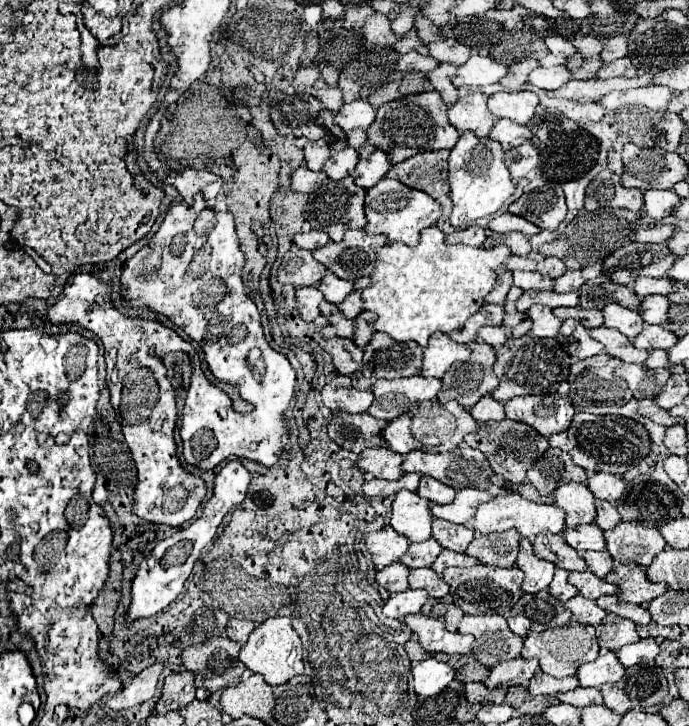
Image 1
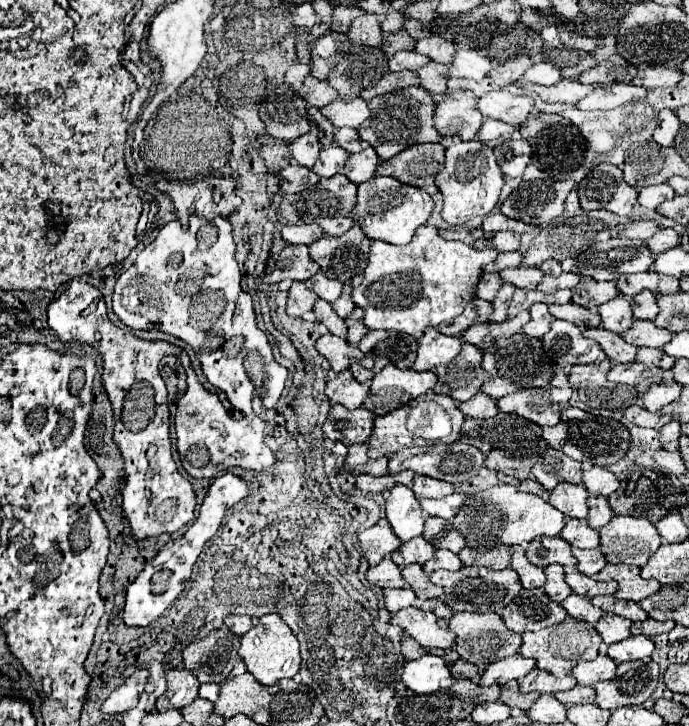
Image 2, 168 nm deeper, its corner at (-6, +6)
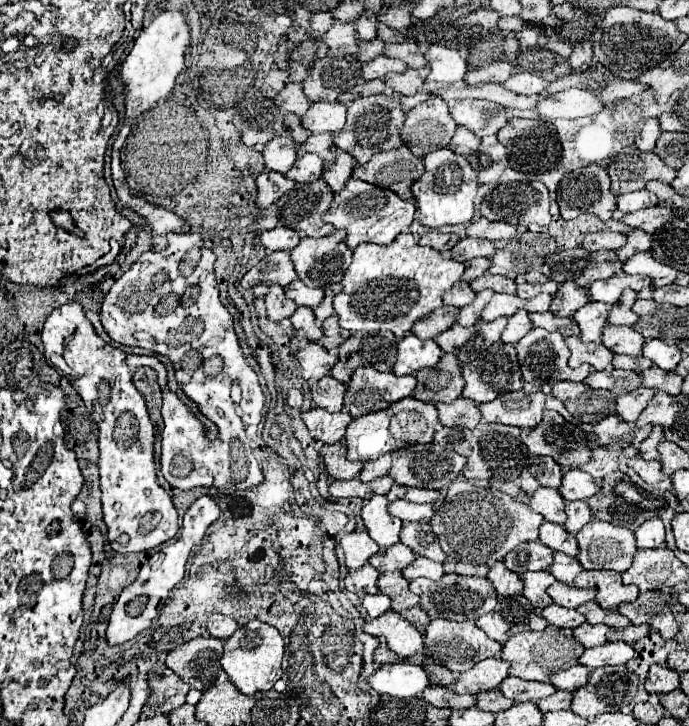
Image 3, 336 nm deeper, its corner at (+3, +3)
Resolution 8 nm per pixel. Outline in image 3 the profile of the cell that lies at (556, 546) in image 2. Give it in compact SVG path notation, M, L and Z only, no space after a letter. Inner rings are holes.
M526 542L518 544L512 552L504 556L504 566L516 574L524 574L526 570L548 570L552 564L552 550L542 542Z

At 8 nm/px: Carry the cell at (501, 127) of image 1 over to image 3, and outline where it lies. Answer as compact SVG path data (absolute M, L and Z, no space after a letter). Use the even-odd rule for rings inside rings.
M460 126L454 134L456 134L456 136L454 136L452 142L448 144L448 148L450 148L452 152L460 154L460 156L468 156L468 154L472 154L472 152L480 146L480 140L478 140L472 132L466 132L466 128L462 128L462 126Z

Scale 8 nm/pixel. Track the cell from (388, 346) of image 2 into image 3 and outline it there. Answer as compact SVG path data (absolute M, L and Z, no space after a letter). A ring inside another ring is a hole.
M356 332L338 348L338 364L330 374L342 384L350 382L350 372L358 366L370 366L378 372L390 372L396 360L396 338L392 332L368 334Z

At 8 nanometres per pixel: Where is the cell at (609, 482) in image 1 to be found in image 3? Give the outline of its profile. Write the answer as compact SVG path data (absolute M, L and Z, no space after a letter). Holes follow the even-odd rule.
M574 468L562 476L562 484L560 484L558 492L566 502L588 500L590 496L594 496L598 492L598 486L594 484L594 480L588 472Z

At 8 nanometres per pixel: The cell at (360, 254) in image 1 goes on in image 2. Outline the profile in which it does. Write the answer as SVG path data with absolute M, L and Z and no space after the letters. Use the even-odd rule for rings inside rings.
M353 225L341 237L321 237L309 251L311 259L321 265L327 277L347 283L367 267L371 243L373 241L359 229L359 225Z

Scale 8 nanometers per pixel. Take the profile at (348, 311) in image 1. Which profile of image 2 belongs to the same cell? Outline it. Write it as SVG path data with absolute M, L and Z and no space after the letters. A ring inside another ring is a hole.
M345 283L343 285L343 293L341 293L341 297L333 303L333 309L335 309L335 313L339 315L339 317L349 317L351 315L351 311L355 309L355 303L351 301L351 291L353 291L353 287L351 287L351 283Z

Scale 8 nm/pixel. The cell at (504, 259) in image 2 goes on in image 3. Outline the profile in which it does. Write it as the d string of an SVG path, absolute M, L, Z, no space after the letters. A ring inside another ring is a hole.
M476 258L476 260L466 262L466 270L462 274L462 280L464 282L472 282L474 278L482 276L488 270L488 266L490 266L490 260L488 258Z

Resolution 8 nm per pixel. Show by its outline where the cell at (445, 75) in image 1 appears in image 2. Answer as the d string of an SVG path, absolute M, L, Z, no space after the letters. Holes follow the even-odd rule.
M429 63L421 67L417 71L417 75L421 77L421 87L425 87L431 93L445 95L447 93L447 71L449 71L449 65L443 65L443 63Z

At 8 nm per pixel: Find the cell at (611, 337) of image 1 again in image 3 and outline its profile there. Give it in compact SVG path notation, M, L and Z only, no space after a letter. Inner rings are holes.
M578 336L564 338L566 346L570 348L570 368L578 368L580 364L590 364L594 370L606 370L612 362L612 352L602 346L600 342L582 342Z

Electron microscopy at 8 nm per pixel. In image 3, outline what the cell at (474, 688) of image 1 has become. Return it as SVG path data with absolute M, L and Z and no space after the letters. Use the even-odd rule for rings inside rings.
M428 686L426 692L422 692L422 698L430 702L436 708L472 708L476 706L476 696L472 694L454 694L450 688L444 686Z

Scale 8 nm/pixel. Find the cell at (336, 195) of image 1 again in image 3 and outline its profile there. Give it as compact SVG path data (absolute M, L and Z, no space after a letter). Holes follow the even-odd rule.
M318 178L310 184L298 184L294 192L276 200L278 220L282 226L300 232L302 236L322 238L334 232L334 226L322 222L322 214L328 212L334 192Z

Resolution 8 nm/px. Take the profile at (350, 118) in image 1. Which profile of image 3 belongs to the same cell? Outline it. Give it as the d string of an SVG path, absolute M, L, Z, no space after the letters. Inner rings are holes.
M316 102L302 116L302 126L312 134L318 132L338 132L346 122L346 106L338 102Z

